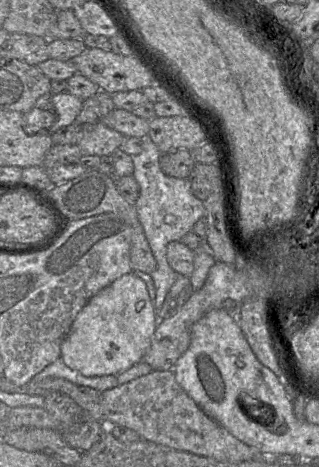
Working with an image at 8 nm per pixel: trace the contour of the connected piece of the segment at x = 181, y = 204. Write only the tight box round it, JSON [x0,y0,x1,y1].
[132,134,205,310]

